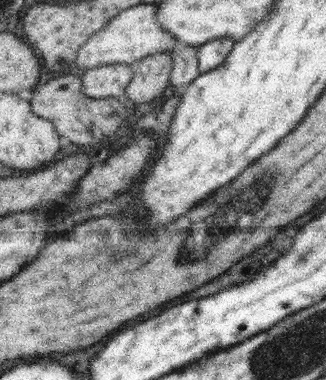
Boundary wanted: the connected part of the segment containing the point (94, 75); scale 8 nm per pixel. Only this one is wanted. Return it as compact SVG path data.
M113 63L87 70L81 76L81 93L93 99L117 98L133 79L131 64Z

